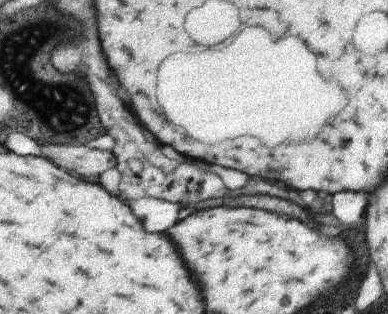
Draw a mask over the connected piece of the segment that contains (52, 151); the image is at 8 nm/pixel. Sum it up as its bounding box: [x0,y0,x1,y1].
[41,144,116,176]

